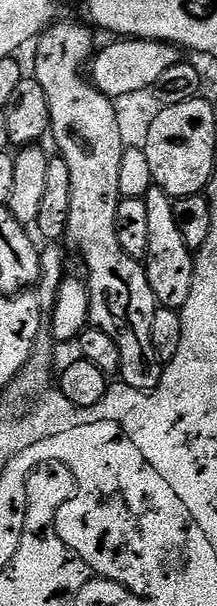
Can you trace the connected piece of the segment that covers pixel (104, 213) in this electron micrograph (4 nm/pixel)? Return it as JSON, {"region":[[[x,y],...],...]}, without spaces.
{"region":[[[57,21],[48,27],[34,43],[36,49],[36,70],[34,76],[38,84],[42,84],[42,92],[48,97],[50,108],[50,138],[56,141],[58,157],[66,160],[66,168],[70,168],[70,220],[68,221],[67,241],[76,245],[84,266],[88,269],[86,281],[90,296],[90,312],[88,313],[91,325],[97,330],[106,332],[114,344],[120,349],[119,377],[123,385],[135,390],[154,390],[160,383],[162,363],[154,356],[154,348],[150,340],[150,324],[154,324],[154,312],[158,309],[156,297],[150,288],[147,269],[137,259],[130,255],[118,244],[118,204],[120,203],[120,189],[118,175],[122,165],[122,156],[126,147],[118,132],[118,117],[115,115],[115,101],[107,98],[86,77],[85,70],[94,54],[92,46],[93,31],[87,25],[79,26],[76,22]]]}

